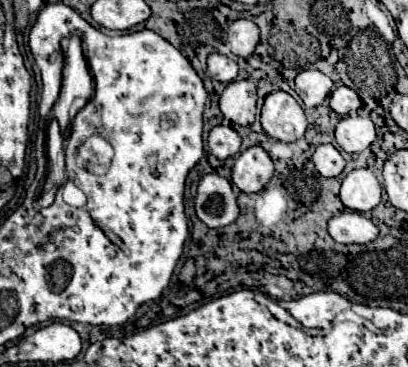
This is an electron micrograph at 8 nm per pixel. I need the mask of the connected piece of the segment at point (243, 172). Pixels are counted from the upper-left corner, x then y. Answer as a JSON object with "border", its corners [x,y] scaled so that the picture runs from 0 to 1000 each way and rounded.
{"border":[[[635,395],[596,411],[571,450],[571,499],[596,526],[635,526],[669,482],[669,439]]]}

